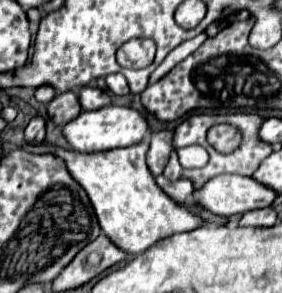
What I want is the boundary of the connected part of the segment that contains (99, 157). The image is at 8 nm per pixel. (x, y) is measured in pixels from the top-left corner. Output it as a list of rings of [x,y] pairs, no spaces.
[[[143,139],[137,145],[123,147],[123,149],[111,149],[103,153],[75,153],[75,151],[65,151],[59,147],[51,145],[29,145],[25,151],[31,153],[55,153],[57,157],[65,157],[65,165],[69,173],[83,185],[87,191],[95,215],[99,219],[99,225],[103,233],[119,245],[125,253],[139,255],[147,251],[151,245],[157,241],[171,237],[173,233],[183,233],[183,231],[193,231],[201,227],[203,219],[189,211],[187,207],[179,205],[175,199],[167,197],[163,189],[155,183],[153,175],[149,173],[145,165],[145,153],[149,149],[149,141]]]

